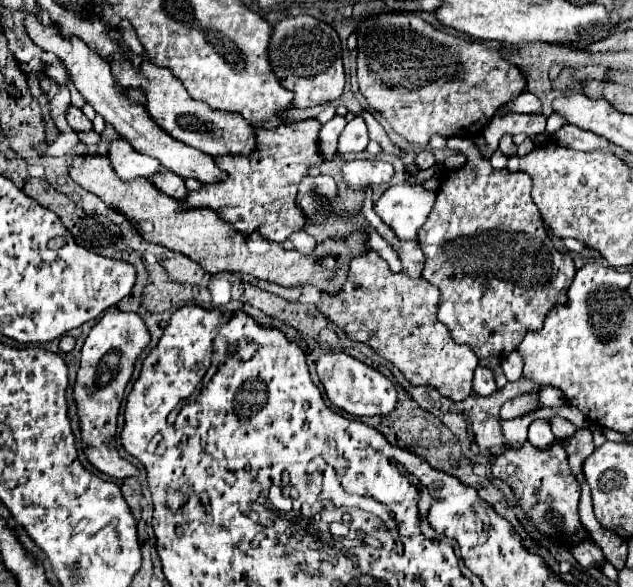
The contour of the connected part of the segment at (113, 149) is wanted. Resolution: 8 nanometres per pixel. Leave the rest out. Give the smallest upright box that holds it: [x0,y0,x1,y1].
[107,138,161,180]

